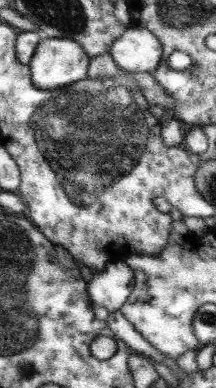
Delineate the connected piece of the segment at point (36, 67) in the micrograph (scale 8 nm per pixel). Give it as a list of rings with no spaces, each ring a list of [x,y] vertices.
[[[41,37],[27,66],[30,81],[45,90],[76,83],[87,77],[89,60],[74,40]]]

